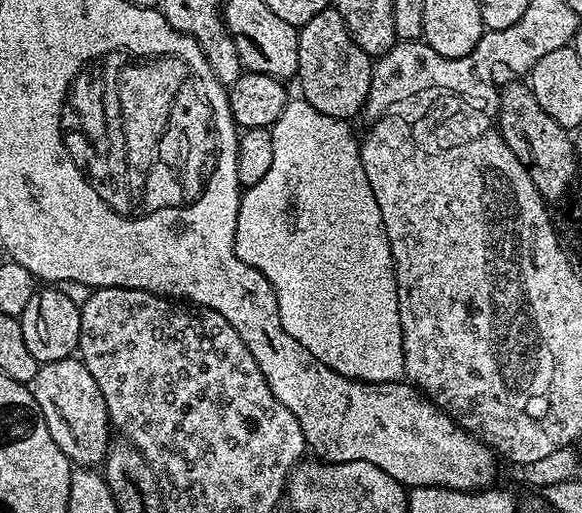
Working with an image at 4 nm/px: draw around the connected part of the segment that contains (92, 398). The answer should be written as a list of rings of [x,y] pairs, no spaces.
[[[72,356],[39,364],[32,392],[40,407],[40,415],[44,415],[44,423],[48,423],[48,432],[67,459],[78,467],[101,466],[106,459],[106,450],[112,444],[112,426],[104,395],[82,360]]]

